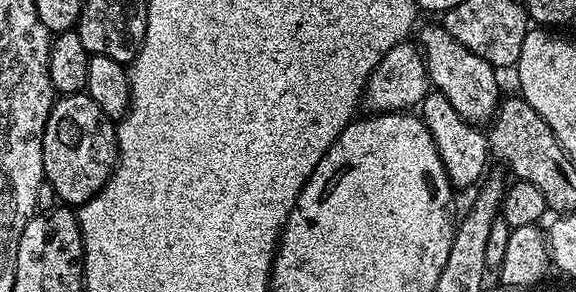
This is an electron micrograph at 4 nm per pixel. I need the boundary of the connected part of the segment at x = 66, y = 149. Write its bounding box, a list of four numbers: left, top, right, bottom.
[42,92,118,208]

